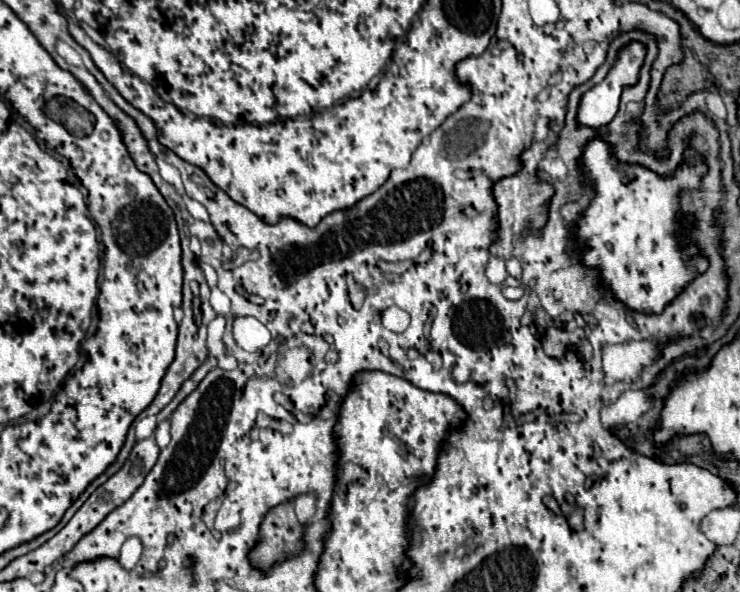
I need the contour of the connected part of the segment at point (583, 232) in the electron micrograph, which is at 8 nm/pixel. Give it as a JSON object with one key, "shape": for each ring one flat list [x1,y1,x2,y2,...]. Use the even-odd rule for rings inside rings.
{"shape":[[600,138,592,140,582,154,586,176,592,180,592,188,596,192,592,206,588,206,584,216,578,220,578,228,580,228,578,242,582,246,592,248,584,252,584,264,598,266,602,270,602,282,614,292,614,298,622,300,632,310,654,312,654,314,662,312,664,306,672,302,688,282,692,282,698,274,706,270,706,260,700,256,696,246,688,246,684,250,678,250,676,246,676,234,682,230,678,226,678,218,680,218,678,194,684,188,698,188,700,178,708,170,702,156,694,148,686,150,686,158,688,162,684,162,678,168,676,176,660,178,642,166,618,166,618,162,608,152,608,144,604,144]]}

